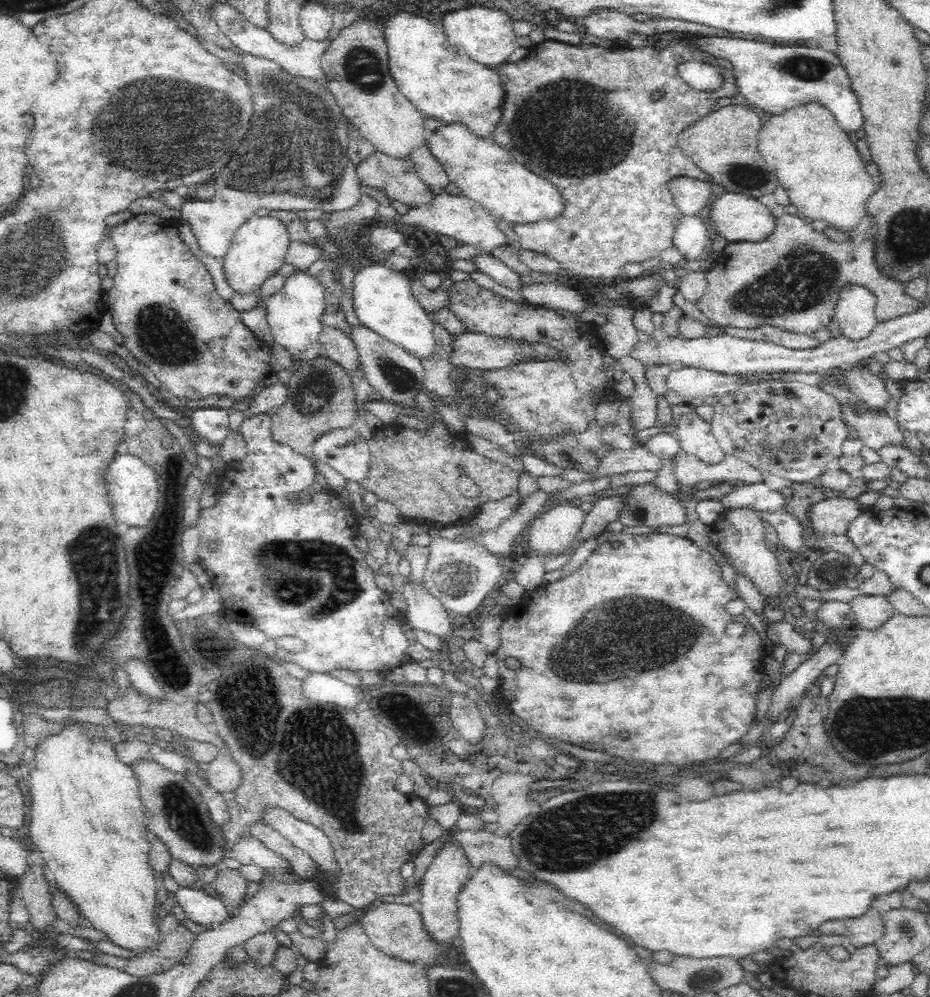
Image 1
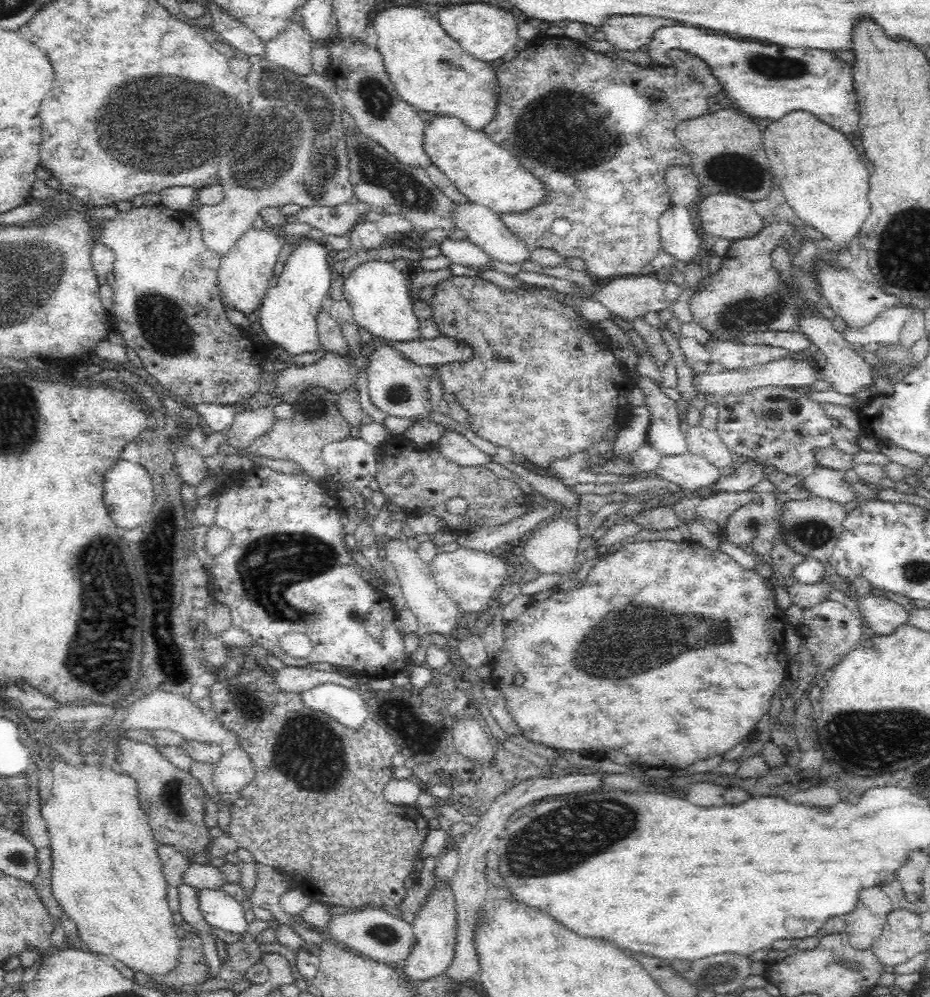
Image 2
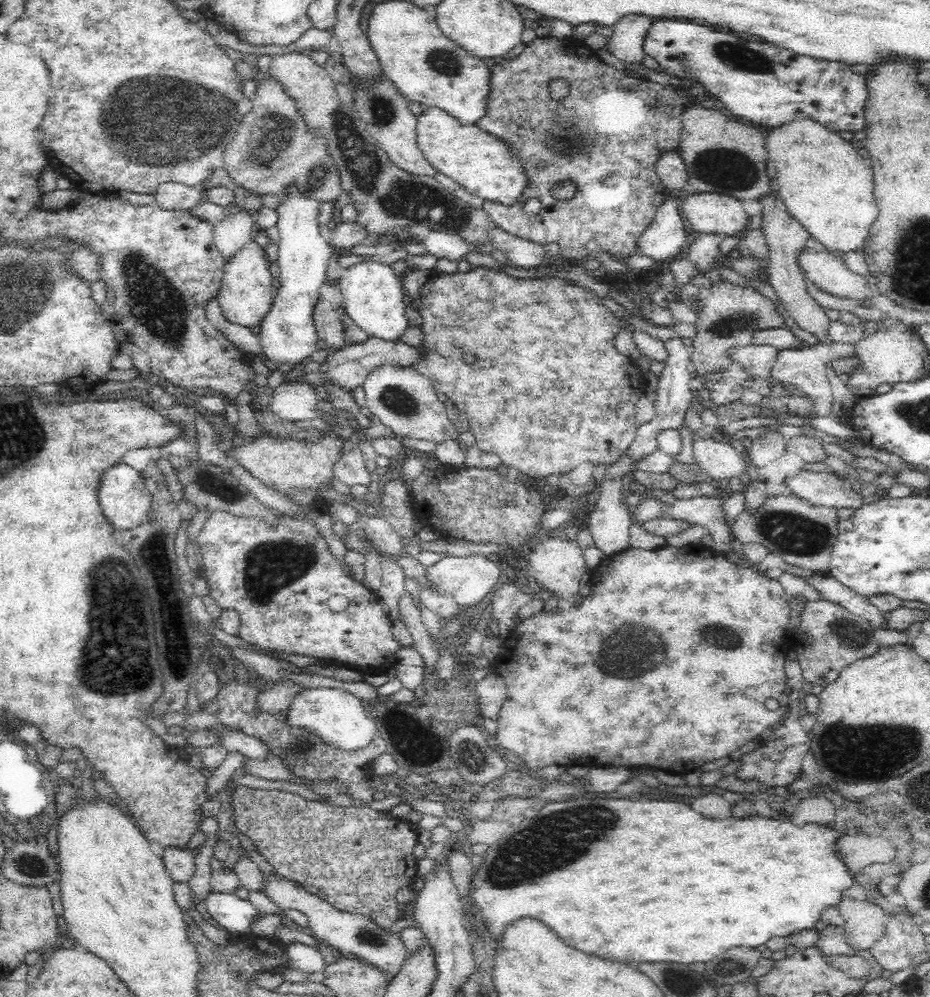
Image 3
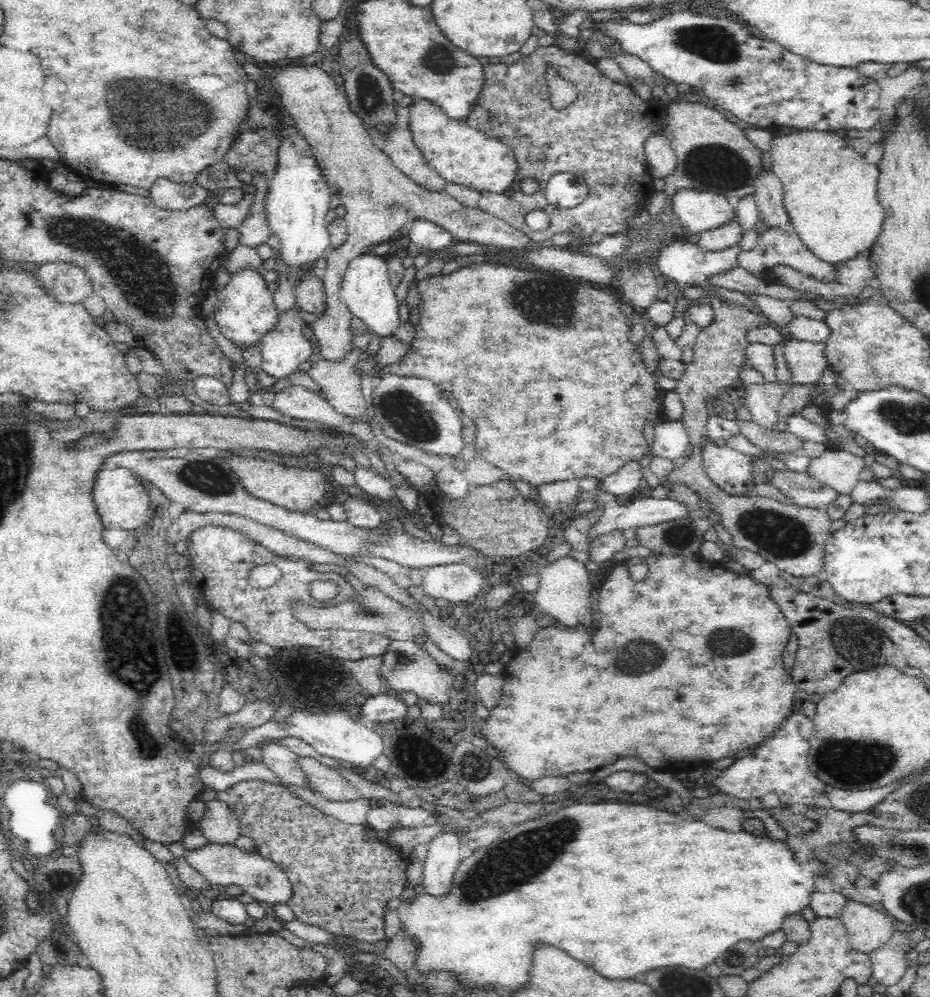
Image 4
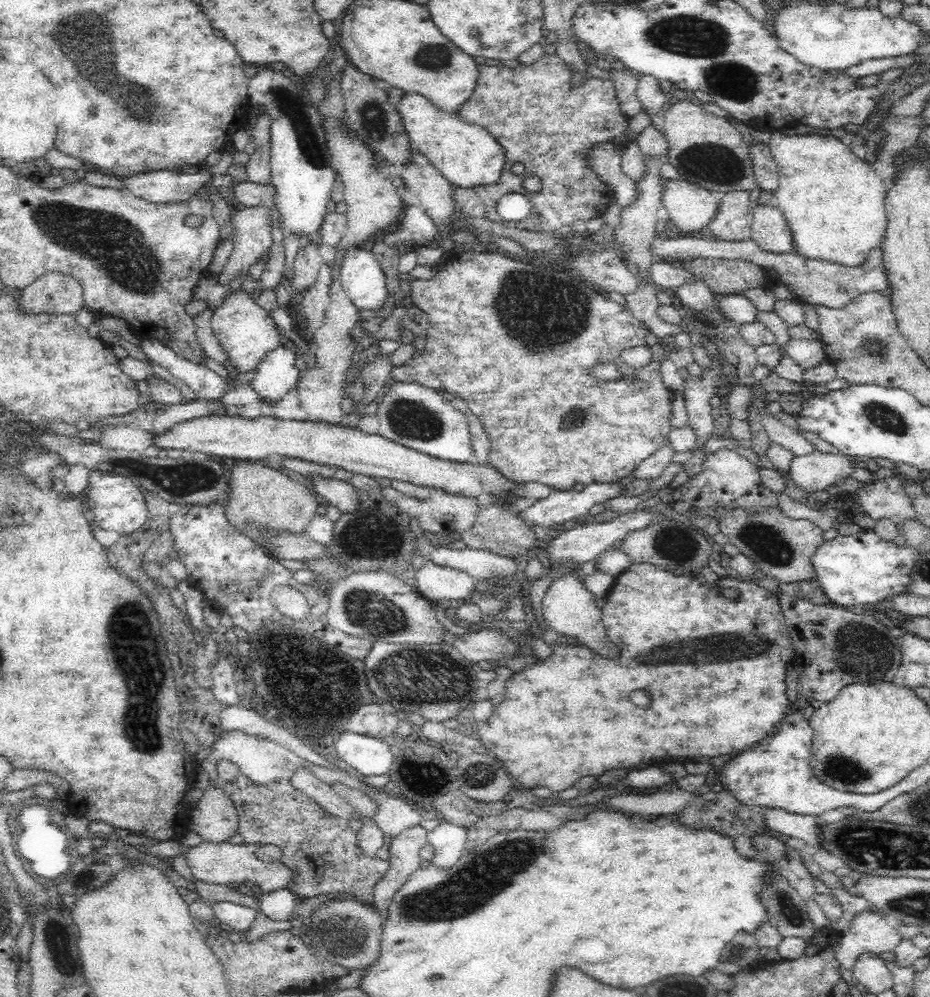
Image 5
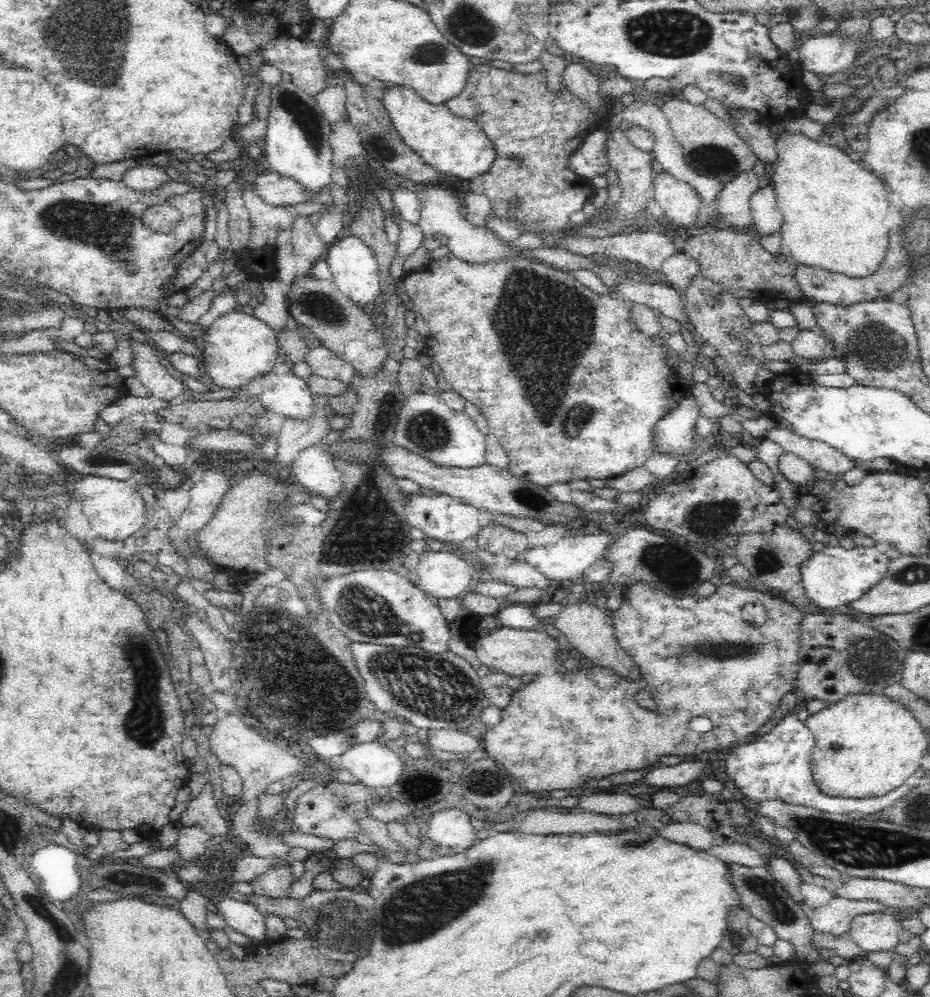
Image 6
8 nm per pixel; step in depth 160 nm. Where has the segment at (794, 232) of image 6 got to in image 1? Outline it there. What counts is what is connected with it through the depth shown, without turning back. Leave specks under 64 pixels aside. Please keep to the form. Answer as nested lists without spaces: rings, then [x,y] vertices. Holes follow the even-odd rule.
[[[816,101],[797,104],[780,114],[770,116],[766,124],[761,126],[756,142],[760,156],[787,192],[787,203],[796,206],[801,216],[825,221],[829,227],[836,226],[841,230],[856,229],[868,212],[868,198],[878,187],[866,171],[866,163],[859,155],[857,146],[850,141],[846,131],[838,126],[832,112]]]

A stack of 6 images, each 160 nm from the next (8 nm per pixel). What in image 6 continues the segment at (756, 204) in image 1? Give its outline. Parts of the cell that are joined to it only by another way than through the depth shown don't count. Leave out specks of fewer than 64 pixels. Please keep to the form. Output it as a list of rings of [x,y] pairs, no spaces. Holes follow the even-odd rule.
[[[667,172],[655,176],[652,198],[674,227],[684,227],[684,229],[699,220],[698,214],[704,203],[694,187]]]

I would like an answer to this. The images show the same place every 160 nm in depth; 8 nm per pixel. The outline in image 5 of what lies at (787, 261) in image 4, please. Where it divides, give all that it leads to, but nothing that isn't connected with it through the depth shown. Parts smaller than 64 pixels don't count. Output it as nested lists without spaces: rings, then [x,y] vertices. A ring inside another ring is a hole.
[[[774,202],[754,210],[751,240],[764,253],[798,254],[792,230]]]

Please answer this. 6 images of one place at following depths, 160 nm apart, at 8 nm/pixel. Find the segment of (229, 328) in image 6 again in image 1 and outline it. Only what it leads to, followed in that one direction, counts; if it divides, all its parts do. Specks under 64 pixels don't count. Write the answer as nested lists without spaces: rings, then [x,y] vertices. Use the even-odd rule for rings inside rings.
[[[252,216],[236,232],[230,249],[223,259],[224,275],[228,280],[228,292],[254,292],[264,280],[276,275],[290,247],[290,234],[286,224],[274,216]]]

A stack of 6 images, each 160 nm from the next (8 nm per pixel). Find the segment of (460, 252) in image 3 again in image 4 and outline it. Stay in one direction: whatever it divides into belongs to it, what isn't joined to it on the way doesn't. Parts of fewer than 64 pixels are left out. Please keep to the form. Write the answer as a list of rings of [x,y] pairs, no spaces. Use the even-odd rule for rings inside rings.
[[[414,222],[409,237],[416,247],[420,247],[425,252],[445,252],[453,248],[453,237],[446,230],[430,222]]]

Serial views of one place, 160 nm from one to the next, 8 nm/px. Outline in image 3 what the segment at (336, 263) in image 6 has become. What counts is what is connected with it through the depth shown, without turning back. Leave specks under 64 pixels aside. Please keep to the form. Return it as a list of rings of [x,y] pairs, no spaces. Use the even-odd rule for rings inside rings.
[[[360,262],[339,271],[336,287],[342,292],[344,310],[369,336],[395,341],[406,332],[408,317],[402,300],[402,276],[398,276],[390,265],[378,262]]]

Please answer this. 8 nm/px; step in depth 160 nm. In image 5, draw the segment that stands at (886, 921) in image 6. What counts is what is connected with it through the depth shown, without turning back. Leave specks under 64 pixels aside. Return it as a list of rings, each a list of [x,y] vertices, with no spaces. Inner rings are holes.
[[[867,908],[852,918],[848,934],[842,935],[840,946],[836,948],[836,957],[852,974],[856,957],[860,953],[880,954],[892,952],[900,942],[896,928],[884,919],[884,915]]]

